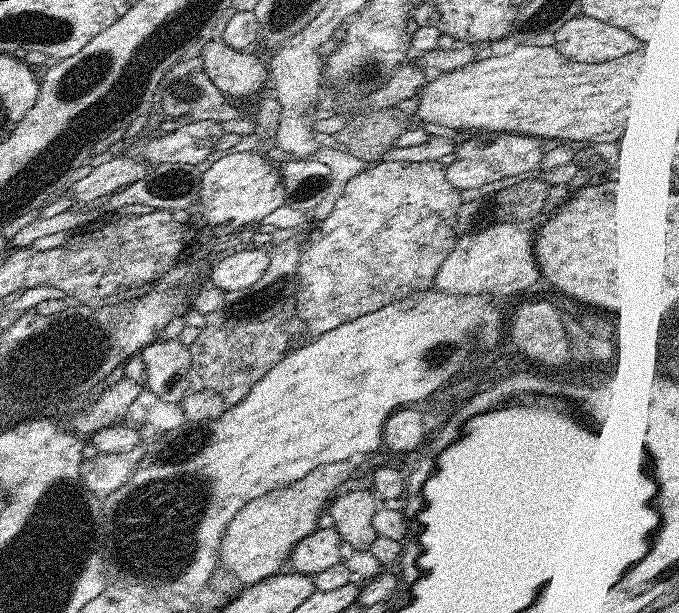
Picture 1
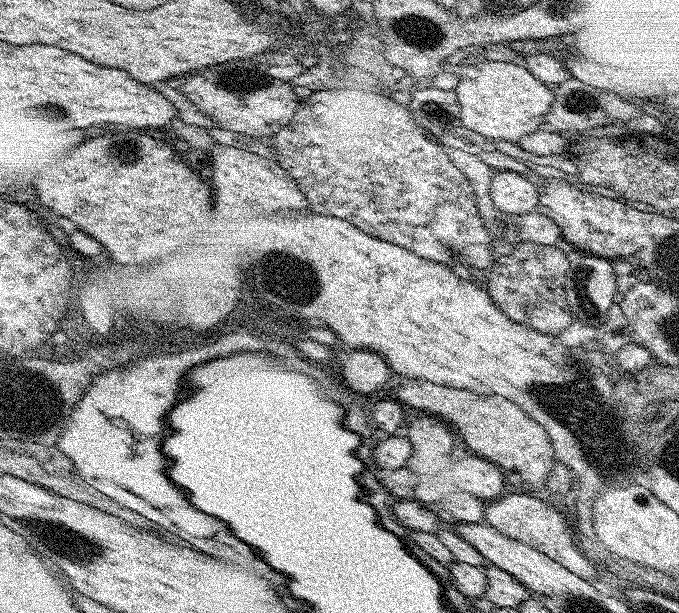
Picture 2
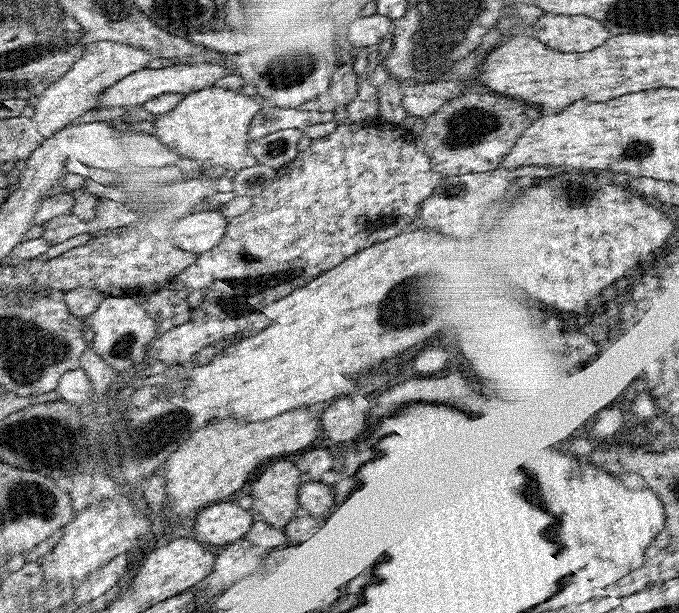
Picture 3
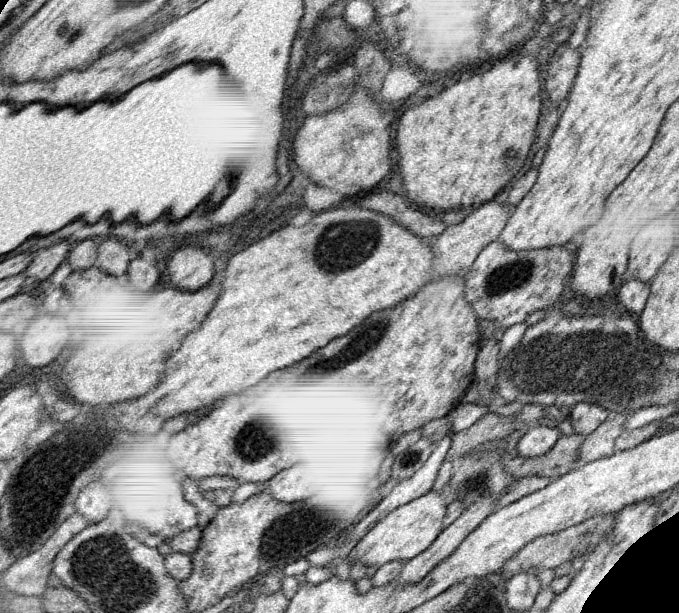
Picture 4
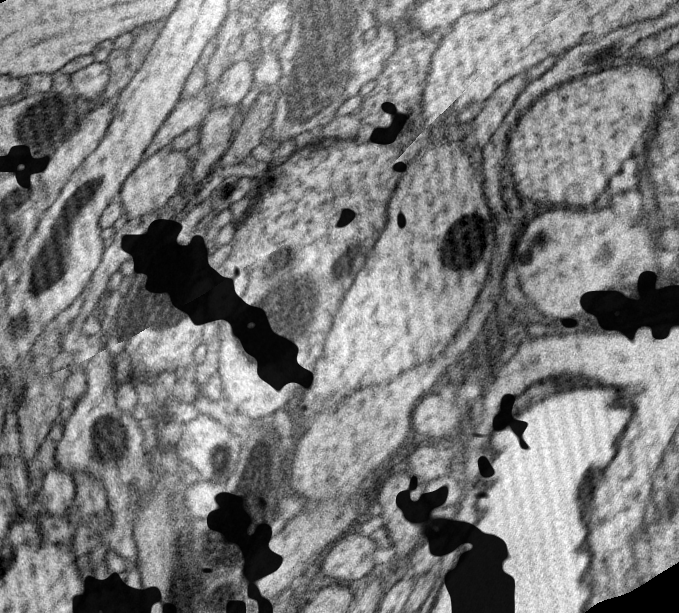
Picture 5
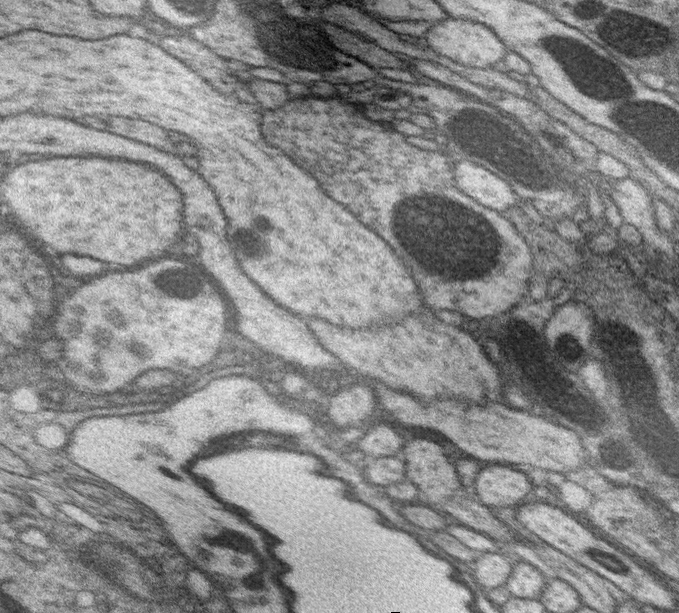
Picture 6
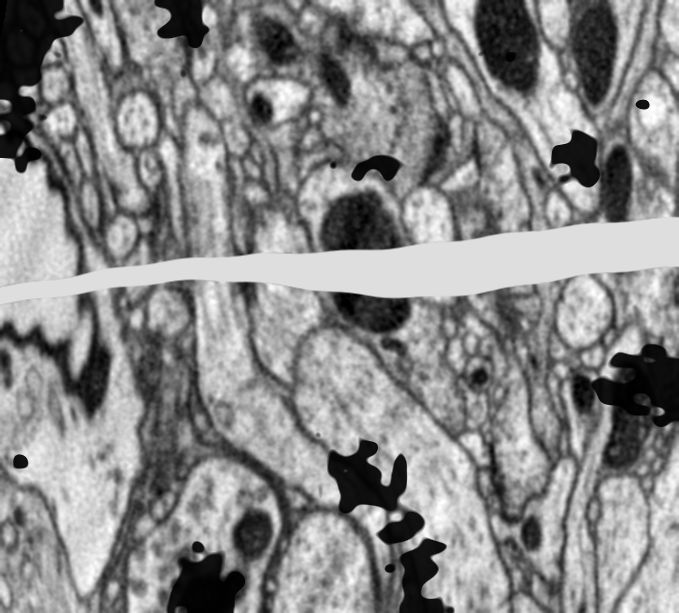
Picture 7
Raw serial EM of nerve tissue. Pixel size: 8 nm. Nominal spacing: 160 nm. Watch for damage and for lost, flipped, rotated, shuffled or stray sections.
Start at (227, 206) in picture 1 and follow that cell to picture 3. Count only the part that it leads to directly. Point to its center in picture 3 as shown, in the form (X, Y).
(213, 128)

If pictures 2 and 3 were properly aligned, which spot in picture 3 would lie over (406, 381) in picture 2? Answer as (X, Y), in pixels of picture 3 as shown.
(298, 423)

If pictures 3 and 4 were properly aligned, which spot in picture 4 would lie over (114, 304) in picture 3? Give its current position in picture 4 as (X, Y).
(182, 533)

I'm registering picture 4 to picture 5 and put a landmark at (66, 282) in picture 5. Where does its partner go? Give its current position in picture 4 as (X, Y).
(324, 608)

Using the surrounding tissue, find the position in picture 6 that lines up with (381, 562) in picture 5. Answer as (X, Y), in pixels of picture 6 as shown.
(472, 502)

